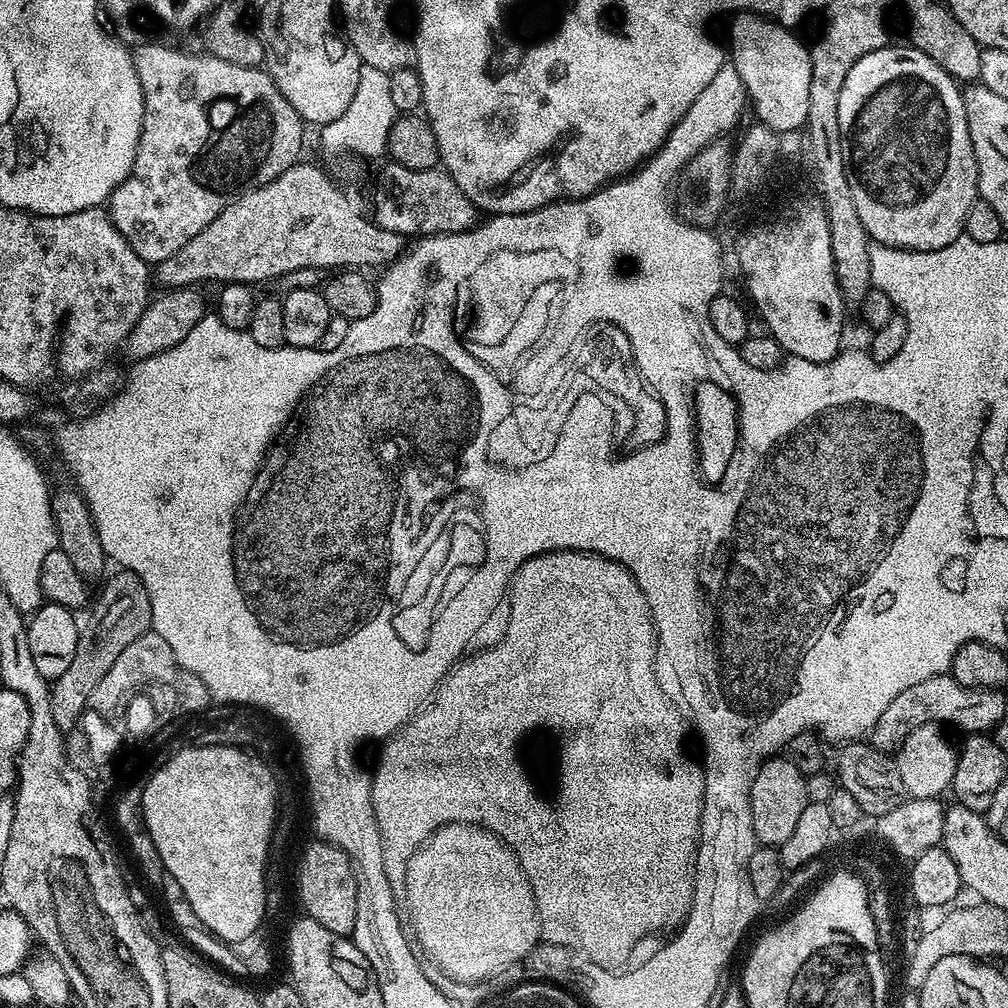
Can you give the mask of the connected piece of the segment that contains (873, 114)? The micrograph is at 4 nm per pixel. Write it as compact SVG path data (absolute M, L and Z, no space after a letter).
M911 46L879 48L858 58L850 74L846 74L846 82L842 82L842 94L838 94L838 134L842 162L846 170L846 182L850 182L850 194L854 198L858 218L862 218L862 226L875 243L885 244L891 248L904 248L907 252L933 252L942 250L942 246L950 246L950 242L964 235L966 213L978 198L978 166L974 158L974 146L970 142L970 130L961 89L957 81L952 79L952 75L942 70L938 62L934 62L934 58L922 54L922 50Z

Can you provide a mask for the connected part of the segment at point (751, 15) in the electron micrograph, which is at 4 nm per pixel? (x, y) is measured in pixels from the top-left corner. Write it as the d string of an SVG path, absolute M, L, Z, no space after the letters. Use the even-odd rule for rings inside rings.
M745 10L735 13L731 17L732 20L732 56L730 52L730 62L734 66L734 70L738 70L738 74L744 83L744 89L748 92L750 101L750 108L756 111L755 119L761 124L765 124L767 128L771 128L777 134L783 132L796 132L805 127L808 122L808 115L810 114L810 48L807 43L803 44L795 35L797 34L791 28L785 28L784 25L776 23L771 18L765 18L751 10Z

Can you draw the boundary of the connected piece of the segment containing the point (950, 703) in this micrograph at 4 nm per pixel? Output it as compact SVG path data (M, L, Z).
M951 674L925 678L902 690L902 694L898 694L882 714L878 714L878 722L870 733L870 743L879 752L892 754L902 746L902 742L906 742L906 738L910 738L910 734L914 734L914 730L918 730L918 726L927 724L957 728L960 734L991 733L1006 716L1000 695L999 691L990 688L962 686Z

